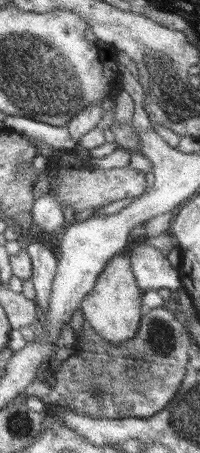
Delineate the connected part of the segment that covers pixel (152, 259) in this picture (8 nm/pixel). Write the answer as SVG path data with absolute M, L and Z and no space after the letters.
M146 242L131 243L126 250L131 268L135 273L136 285L142 291L181 288L179 270L172 268L170 261L160 250Z

